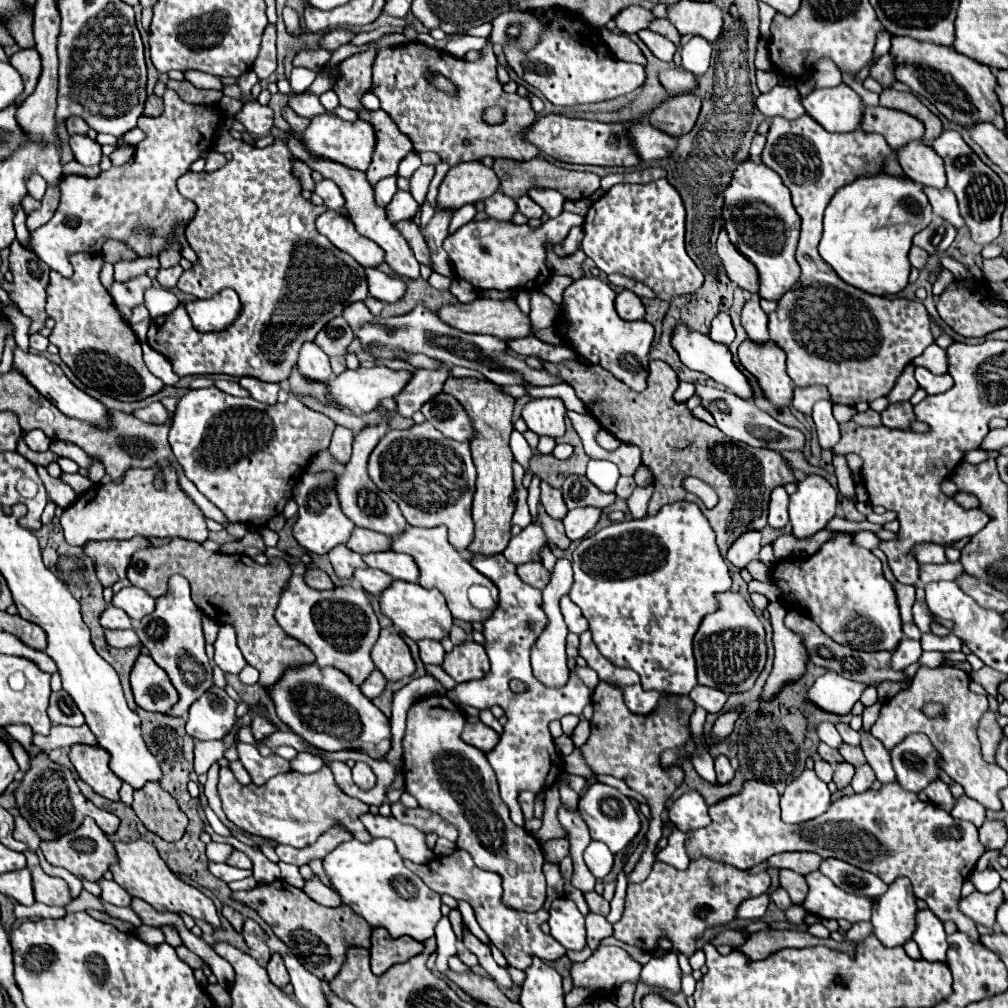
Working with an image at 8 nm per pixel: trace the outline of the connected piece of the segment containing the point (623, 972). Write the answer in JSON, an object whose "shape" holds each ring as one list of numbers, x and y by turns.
{"shape":[[599,946,585,962,571,962,575,988,585,988,601,996,611,996,621,984,641,980,641,964,619,946]]}

